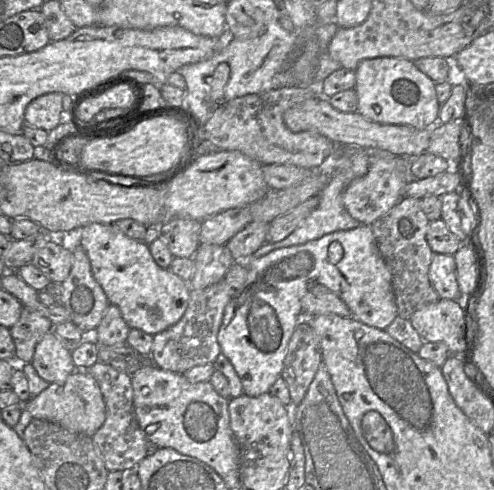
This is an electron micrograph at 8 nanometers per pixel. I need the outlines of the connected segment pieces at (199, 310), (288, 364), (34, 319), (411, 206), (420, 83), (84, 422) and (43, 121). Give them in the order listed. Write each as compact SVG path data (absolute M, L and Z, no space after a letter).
M224 279L203 290L191 290L182 318L168 329L153 335L150 362L178 374L184 374L195 366L213 364L221 353L217 335L225 307L231 299L231 290Z
M306 317L298 323L289 340L281 371L289 389L291 407L303 400L321 361L319 336Z
M23 307L18 321L10 328L16 362L31 363L37 343L53 328L48 318Z
M403 197L389 212L370 225L377 249L392 275L398 316L405 320L409 320L418 309L440 299L428 277L433 257L426 240L430 221L420 207L420 200Z
M395 57L362 60L355 69L357 112L368 120L382 124L407 125L430 129L438 122L440 103L435 82L421 72L413 61Z
M76 369L63 383L50 383L39 395L23 405L35 419L56 423L70 432L89 437L97 432L106 418L106 406L97 381L81 369Z
M51 92L33 99L24 112L25 124L50 132L64 119L63 95Z

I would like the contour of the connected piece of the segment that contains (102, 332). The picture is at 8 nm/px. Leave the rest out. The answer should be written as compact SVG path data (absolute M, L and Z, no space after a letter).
M109 304L93 334L93 339L98 344L108 346L126 344L129 330L130 328L124 321L119 308Z

